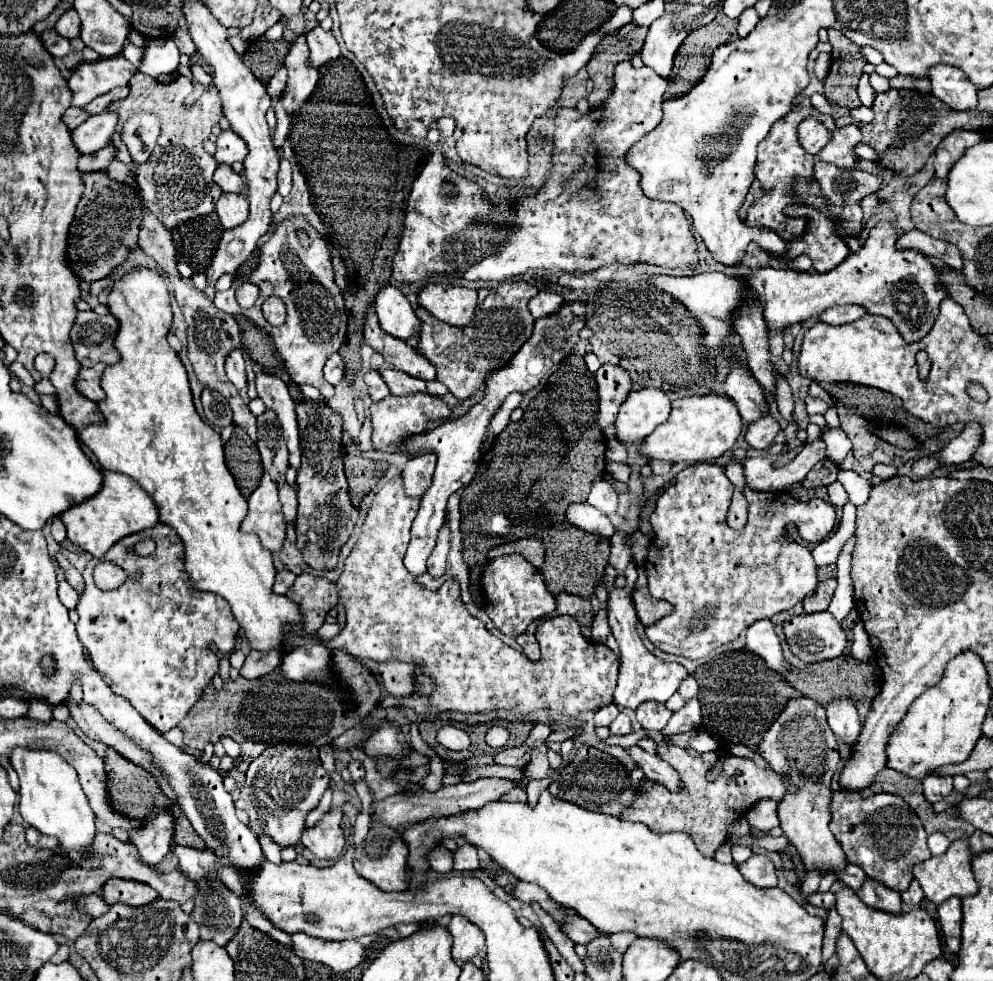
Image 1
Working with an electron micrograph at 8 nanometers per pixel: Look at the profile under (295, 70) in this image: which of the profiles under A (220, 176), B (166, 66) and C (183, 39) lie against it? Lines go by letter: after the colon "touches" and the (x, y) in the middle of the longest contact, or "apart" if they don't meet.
A: apart
B: apart
C: apart

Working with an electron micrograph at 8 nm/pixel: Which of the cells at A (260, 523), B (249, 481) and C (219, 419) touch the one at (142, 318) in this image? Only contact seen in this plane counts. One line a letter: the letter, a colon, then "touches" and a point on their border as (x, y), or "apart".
A: touches (252, 533)
B: touches (232, 474)
C: touches (209, 423)

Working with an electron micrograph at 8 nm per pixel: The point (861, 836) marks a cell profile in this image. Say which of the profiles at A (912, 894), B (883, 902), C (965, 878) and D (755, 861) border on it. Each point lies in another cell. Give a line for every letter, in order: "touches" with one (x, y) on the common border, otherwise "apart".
A: touches (908, 886)
B: touches (884, 885)
C: touches (917, 863)
D: apart

